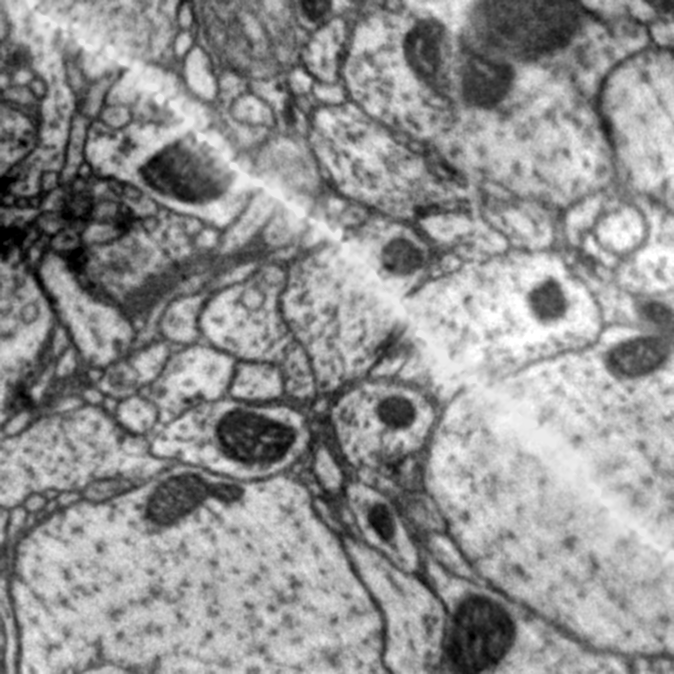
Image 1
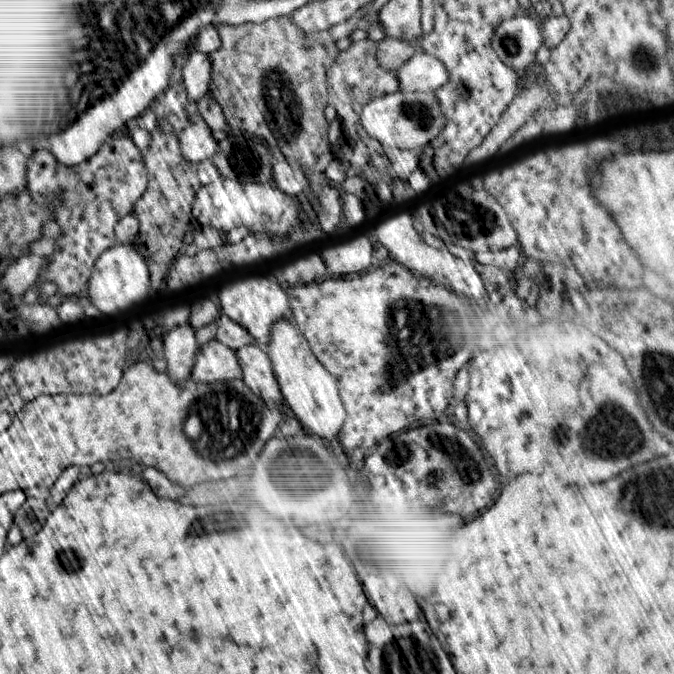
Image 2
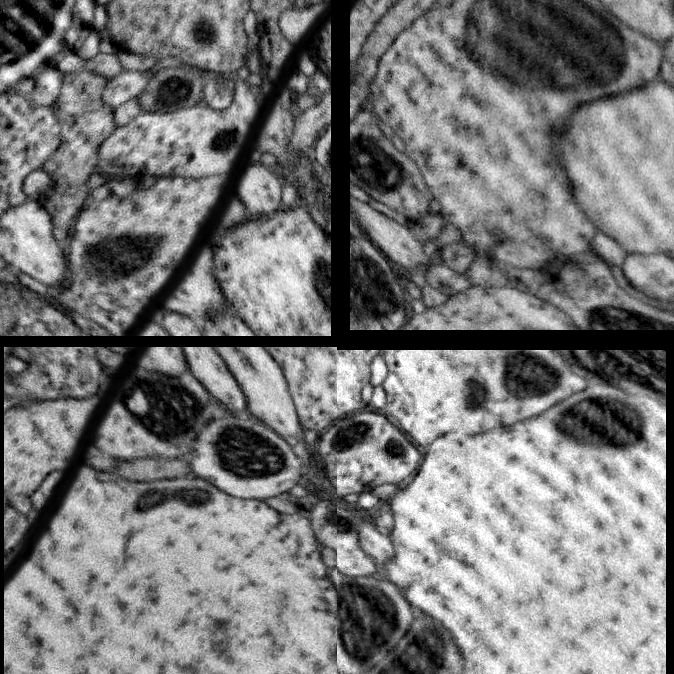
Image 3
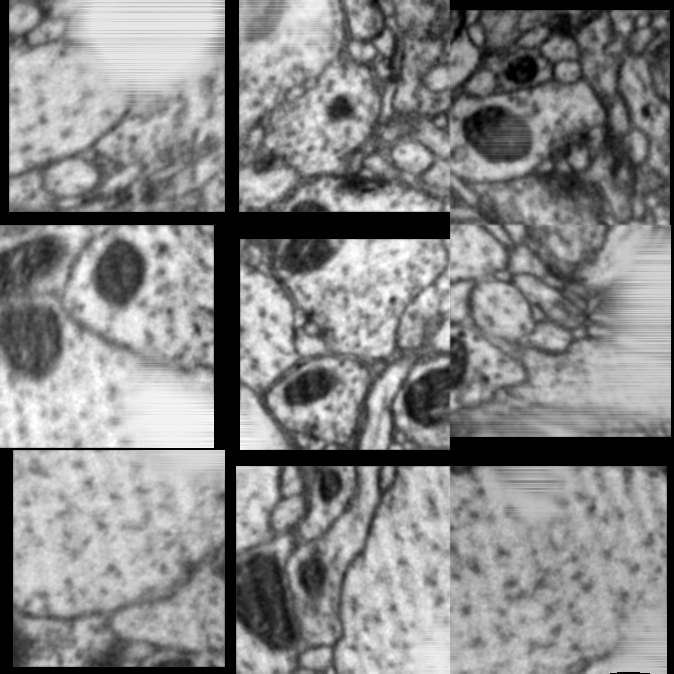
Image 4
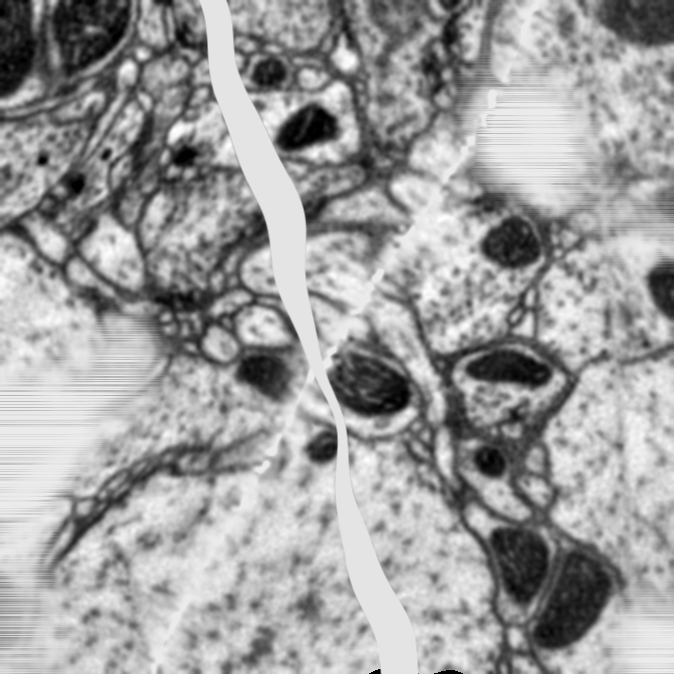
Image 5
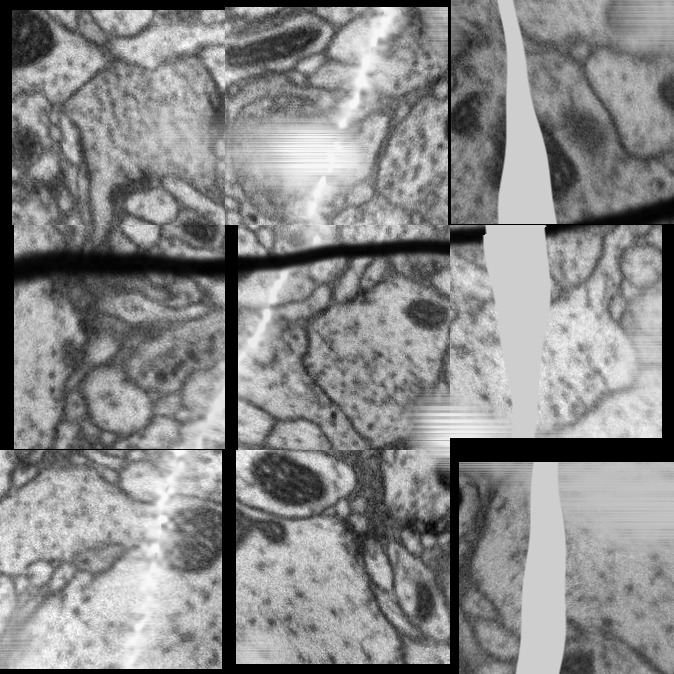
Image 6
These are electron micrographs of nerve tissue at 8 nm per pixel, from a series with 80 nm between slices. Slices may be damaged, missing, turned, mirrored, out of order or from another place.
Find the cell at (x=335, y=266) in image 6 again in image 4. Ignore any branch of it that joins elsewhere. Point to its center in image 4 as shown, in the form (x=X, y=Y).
(x=414, y=157)

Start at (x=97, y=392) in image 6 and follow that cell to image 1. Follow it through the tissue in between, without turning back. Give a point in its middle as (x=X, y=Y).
(x=101, y=334)

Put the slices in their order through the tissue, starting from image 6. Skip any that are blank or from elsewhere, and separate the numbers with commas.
6, 1, 4, 5, 3, 2

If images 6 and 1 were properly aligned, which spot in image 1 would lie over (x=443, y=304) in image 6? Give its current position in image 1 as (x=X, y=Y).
(x=434, y=245)

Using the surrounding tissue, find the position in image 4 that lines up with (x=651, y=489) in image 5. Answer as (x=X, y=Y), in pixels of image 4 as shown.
(x=187, y=489)

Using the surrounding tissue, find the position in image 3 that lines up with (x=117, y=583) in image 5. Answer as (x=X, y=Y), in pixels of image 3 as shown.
(x=23, y=579)

